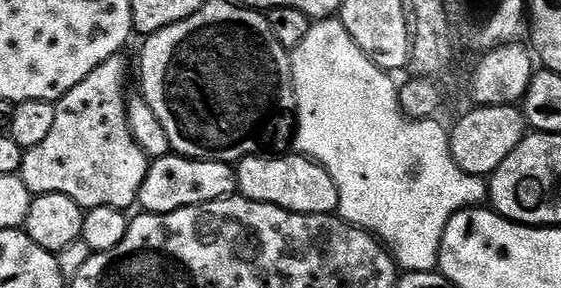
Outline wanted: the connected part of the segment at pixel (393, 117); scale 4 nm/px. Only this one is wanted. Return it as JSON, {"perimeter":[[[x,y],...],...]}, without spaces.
{"perimeter":[[[332,16],[312,24],[305,36],[305,40],[301,40],[301,44],[297,44],[290,51],[290,55],[291,82],[295,86],[295,116],[297,119],[297,125],[293,131],[293,137],[295,137],[294,149],[302,154],[304,158],[311,158],[317,164],[321,164],[321,168],[325,168],[325,172],[329,172],[329,176],[333,176],[333,184],[337,184],[337,192],[339,193],[338,217],[342,218],[345,222],[350,222],[352,226],[357,226],[359,229],[368,231],[382,239],[394,251],[393,257],[400,271],[429,272],[430,270],[435,270],[439,264],[441,240],[443,239],[443,233],[449,224],[449,220],[459,210],[475,208],[480,204],[486,203],[489,198],[488,183],[480,175],[465,173],[457,164],[457,160],[453,160],[453,156],[451,155],[451,140],[446,125],[443,127],[434,117],[415,121],[403,114],[402,108],[399,106],[397,82],[391,79],[394,77],[388,71],[381,69],[356,44],[353,36],[349,36],[349,32],[344,28],[338,17]]]}

